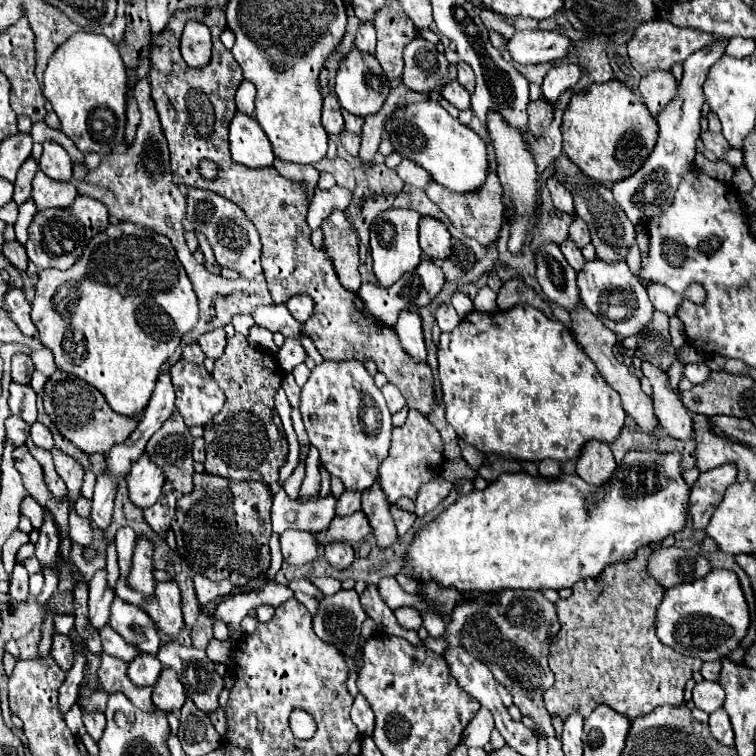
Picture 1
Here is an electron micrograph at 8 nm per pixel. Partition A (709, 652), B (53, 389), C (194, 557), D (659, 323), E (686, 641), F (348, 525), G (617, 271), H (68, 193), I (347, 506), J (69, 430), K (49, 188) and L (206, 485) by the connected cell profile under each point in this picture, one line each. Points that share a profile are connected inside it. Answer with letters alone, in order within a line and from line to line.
A E
B J
C L
D
F
G
H K
I

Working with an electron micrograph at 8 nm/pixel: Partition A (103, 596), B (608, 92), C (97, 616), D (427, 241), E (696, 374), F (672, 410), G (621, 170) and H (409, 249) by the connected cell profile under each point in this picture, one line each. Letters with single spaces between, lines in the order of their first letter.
A C
B G
D
E
F
H

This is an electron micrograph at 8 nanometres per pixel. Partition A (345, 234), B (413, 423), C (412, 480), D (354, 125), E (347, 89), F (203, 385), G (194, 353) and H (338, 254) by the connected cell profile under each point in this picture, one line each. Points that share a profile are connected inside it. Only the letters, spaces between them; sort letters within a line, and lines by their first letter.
A H
B C
D
E
F
G

